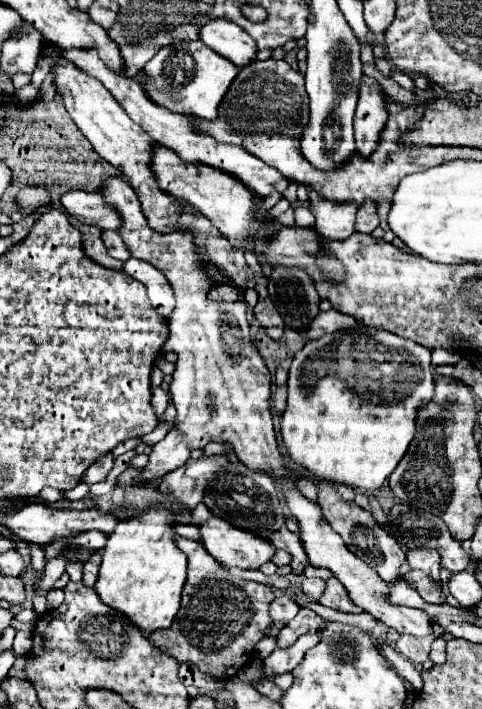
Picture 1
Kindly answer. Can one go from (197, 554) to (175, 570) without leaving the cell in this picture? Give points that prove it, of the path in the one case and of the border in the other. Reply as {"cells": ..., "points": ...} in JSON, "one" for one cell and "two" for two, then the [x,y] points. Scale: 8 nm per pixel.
{"cells":"two","points":[[147,635],[154,633],[154,630],[169,628],[180,609],[182,590],[188,575],[188,557],[178,548],[177,537],[179,537]]}

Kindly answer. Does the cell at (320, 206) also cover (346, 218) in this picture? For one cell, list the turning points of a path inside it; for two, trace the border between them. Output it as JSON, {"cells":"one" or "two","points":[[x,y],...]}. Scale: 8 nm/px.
{"cells":"one","points":[[333,216]]}

